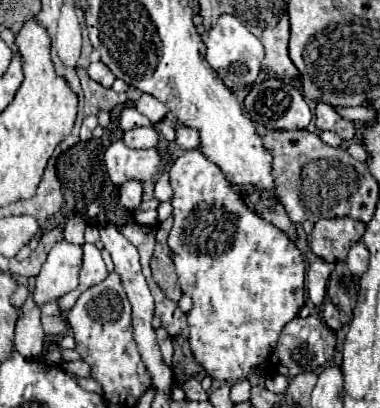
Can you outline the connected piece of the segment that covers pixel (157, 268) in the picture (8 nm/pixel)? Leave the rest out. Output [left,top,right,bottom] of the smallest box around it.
[150,216,182,302]

